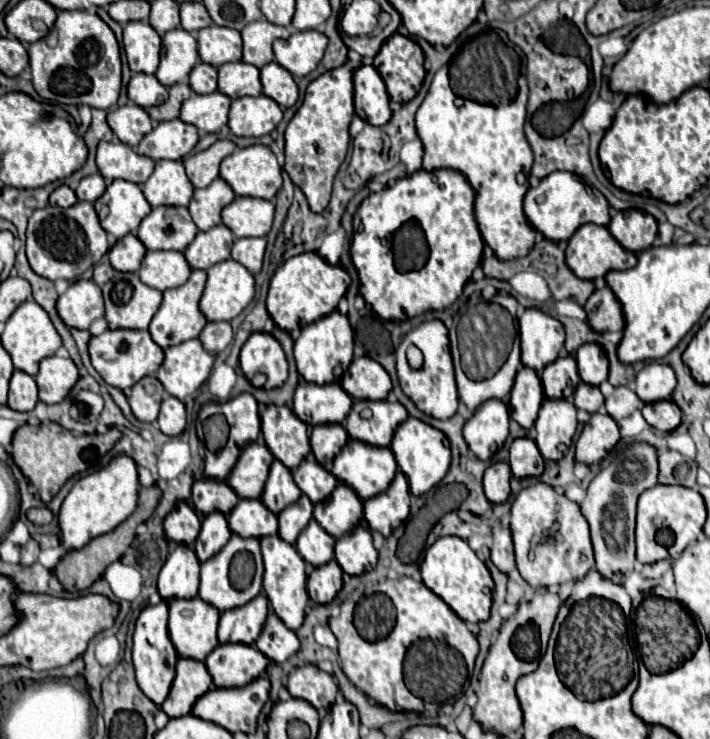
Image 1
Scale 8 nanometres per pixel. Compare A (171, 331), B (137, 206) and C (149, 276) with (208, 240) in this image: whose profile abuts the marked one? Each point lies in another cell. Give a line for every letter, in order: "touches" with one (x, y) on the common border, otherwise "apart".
A: touches (199, 268)
B: apart
C: touches (187, 261)

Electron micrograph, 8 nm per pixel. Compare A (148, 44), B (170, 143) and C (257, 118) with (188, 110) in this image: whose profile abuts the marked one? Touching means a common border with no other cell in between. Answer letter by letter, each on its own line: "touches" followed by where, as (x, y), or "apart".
A: apart
B: touches (192, 124)
C: touches (228, 113)

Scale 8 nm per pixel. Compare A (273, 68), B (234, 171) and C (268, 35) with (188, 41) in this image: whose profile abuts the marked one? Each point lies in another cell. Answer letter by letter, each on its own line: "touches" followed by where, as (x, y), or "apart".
A: apart
B: apart
C: apart

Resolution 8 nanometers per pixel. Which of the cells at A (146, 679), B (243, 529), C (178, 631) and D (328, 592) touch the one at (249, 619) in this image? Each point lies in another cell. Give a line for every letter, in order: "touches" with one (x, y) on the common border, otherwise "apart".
A: apart
B: apart
C: touches (217, 629)
D: apart

